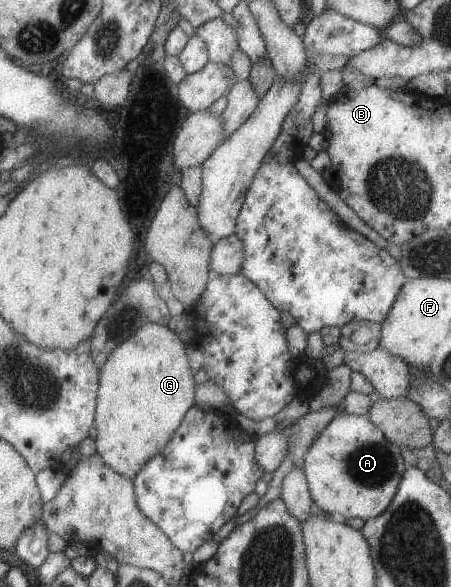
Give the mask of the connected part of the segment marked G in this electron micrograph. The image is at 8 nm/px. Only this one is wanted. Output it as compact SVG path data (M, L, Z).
M145 323L112 351L100 370L95 441L97 452L116 473L133 480L148 461L165 449L183 417L195 405L194 371L188 362L186 348L180 336L168 326Z

